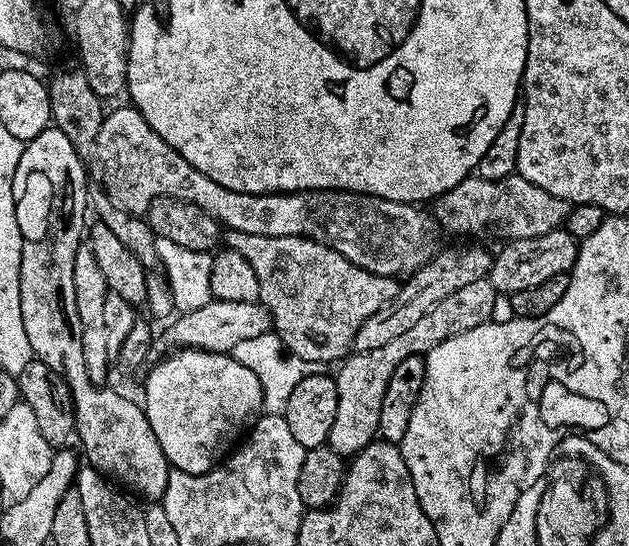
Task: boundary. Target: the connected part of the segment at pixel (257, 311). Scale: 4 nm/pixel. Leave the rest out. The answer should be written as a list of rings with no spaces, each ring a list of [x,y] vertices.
[[[206,300],[206,305],[190,308],[188,313],[182,313],[165,329],[165,334],[160,334],[159,345],[165,351],[180,351],[182,349],[202,349],[208,353],[228,353],[232,354],[235,343],[243,343],[243,339],[255,339],[259,335],[270,332],[273,328],[271,315],[265,310],[260,301],[251,303],[227,303],[226,301]]]

